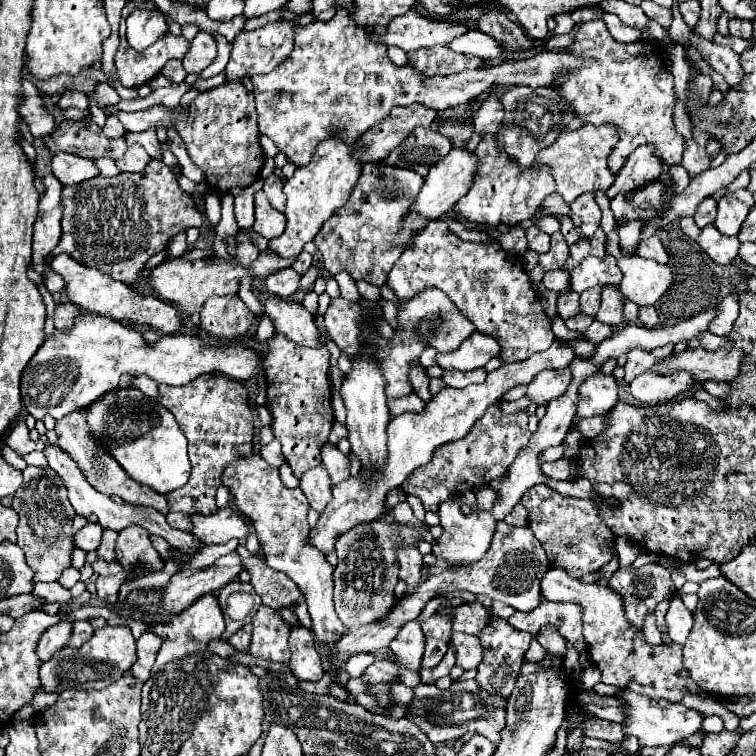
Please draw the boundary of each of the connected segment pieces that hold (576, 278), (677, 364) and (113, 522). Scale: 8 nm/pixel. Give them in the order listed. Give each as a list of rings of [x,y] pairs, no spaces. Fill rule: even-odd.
[[[589,256],[583,262],[583,266],[567,270],[567,274],[569,274],[569,292],[583,292],[591,286],[607,286],[617,284],[617,280],[621,280],[621,270],[615,268],[613,256],[605,256],[603,260]]]
[[[687,346],[685,352],[681,354],[671,354],[663,358],[659,364],[653,364],[651,372],[667,376],[675,372],[689,372],[695,382],[705,382],[705,380],[731,380],[737,376],[741,370],[741,360],[743,352],[737,348],[717,348],[717,350],[705,350],[701,346],[691,348]]]
[[[45,446],[43,450],[45,458],[47,458],[47,464],[59,474],[63,486],[67,488],[67,496],[69,496],[69,502],[73,504],[73,510],[77,516],[89,516],[89,514],[95,514],[99,518],[99,524],[103,528],[109,528],[109,530],[117,530],[121,532],[123,528],[127,526],[141,526],[145,528],[149,534],[155,534],[155,536],[161,536],[165,538],[173,548],[197,548],[199,540],[193,540],[193,536],[189,536],[189,532],[183,532],[183,530],[177,530],[177,528],[171,528],[165,520],[163,514],[159,514],[157,510],[153,508],[147,508],[147,506],[131,506],[131,504],[117,504],[113,502],[109,496],[97,492],[93,486],[87,484],[87,480],[81,476],[81,470],[77,468],[77,464],[71,460],[71,456],[67,452],[63,452],[61,448],[57,446]]]

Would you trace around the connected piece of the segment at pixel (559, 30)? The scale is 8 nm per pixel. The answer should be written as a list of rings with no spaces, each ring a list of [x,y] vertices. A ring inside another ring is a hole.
[[[559,14],[555,20],[557,20],[557,28],[555,28],[555,34],[569,34],[569,32],[573,30],[573,26],[575,26],[569,14]]]

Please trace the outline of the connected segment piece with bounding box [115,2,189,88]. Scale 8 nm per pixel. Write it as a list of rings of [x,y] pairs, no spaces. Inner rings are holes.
[[[127,2],[127,6],[123,8],[121,12],[121,28],[119,28],[119,36],[121,36],[121,48],[117,48],[117,56],[115,56],[115,74],[117,74],[117,80],[125,86],[125,88],[139,88],[143,84],[147,84],[149,80],[153,80],[161,68],[165,66],[165,62],[169,62],[171,58],[183,58],[189,50],[189,42],[183,38],[183,36],[175,36],[171,32],[163,34],[157,38],[157,42],[153,42],[149,48],[145,48],[143,52],[137,52],[133,50],[129,44],[127,44],[127,38],[125,38],[125,18],[135,10],[135,8],[147,8],[147,10],[157,10],[157,6],[145,6],[145,4],[135,4],[135,2]]]

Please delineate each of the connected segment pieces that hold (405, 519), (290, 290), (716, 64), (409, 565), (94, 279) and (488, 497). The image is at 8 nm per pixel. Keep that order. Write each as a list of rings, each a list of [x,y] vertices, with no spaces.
[[[399,502],[395,508],[393,508],[393,516],[397,518],[397,522],[401,522],[401,524],[409,524],[409,526],[423,526],[423,528],[427,528],[427,524],[425,522],[419,522],[415,516],[413,516],[413,512],[411,512],[411,508],[409,508],[409,504],[407,502]]]
[[[285,268],[285,270],[275,272],[275,274],[265,278],[265,290],[273,296],[287,298],[287,296],[295,294],[295,290],[299,286],[299,278],[301,276],[293,268]]]
[[[691,34],[691,44],[697,52],[713,66],[715,72],[725,76],[725,82],[735,88],[743,80],[743,68],[739,64],[739,54],[733,52],[729,46],[717,46],[709,40],[701,40],[697,34]]]
[[[399,546],[397,548],[397,564],[399,564],[399,578],[407,582],[409,588],[415,588],[421,578],[423,562],[421,554],[415,546]]]
[[[59,254],[53,258],[51,268],[63,276],[65,280],[65,296],[69,298],[69,302],[81,306],[83,310],[91,312],[91,314],[101,314],[101,316],[109,316],[115,320],[131,320],[131,322],[139,322],[139,324],[147,324],[163,334],[177,334],[181,330],[181,314],[175,306],[159,300],[157,296],[151,294],[141,294],[137,290],[133,290],[131,286],[113,280],[109,274],[95,270],[95,268],[87,268],[79,262],[75,262],[69,254]]]
[[[482,486],[476,490],[476,502],[480,509],[482,510],[490,510],[493,506],[493,502],[495,500],[495,493],[491,486]]]

